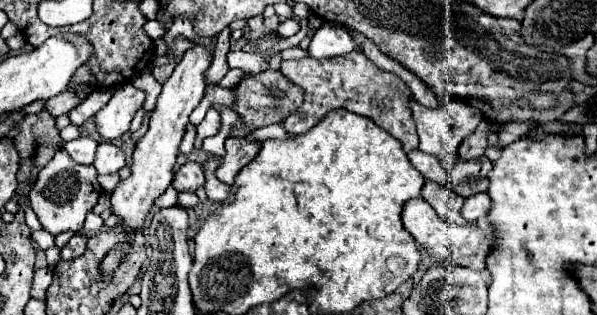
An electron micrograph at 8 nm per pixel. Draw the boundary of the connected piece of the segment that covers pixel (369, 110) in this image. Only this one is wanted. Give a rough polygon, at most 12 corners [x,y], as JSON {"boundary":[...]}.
{"boundary":[[365,54],[285,60],[305,90],[283,122],[311,130],[329,110],[373,118],[417,150],[409,88]]}

